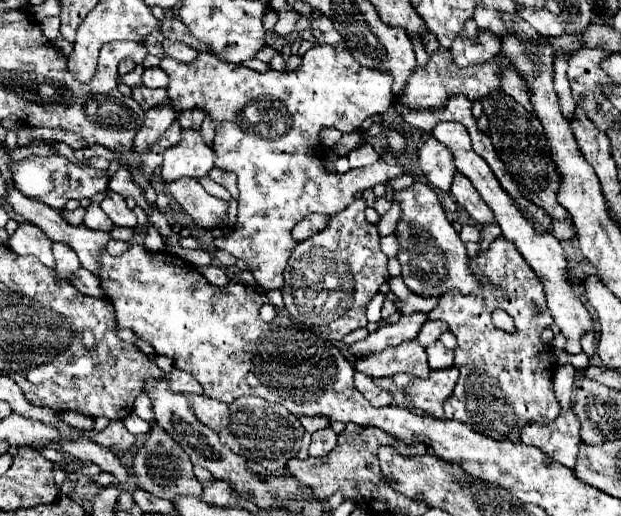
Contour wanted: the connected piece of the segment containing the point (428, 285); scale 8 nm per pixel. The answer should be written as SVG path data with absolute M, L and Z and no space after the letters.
M411 184L399 192L393 190L389 198L401 206L401 218L393 232L399 238L397 260L401 264L401 278L407 288L423 298L441 296L445 288L457 288L463 294L475 292L479 280L469 270L465 244L459 240L459 234L447 220L437 192L429 184Z

